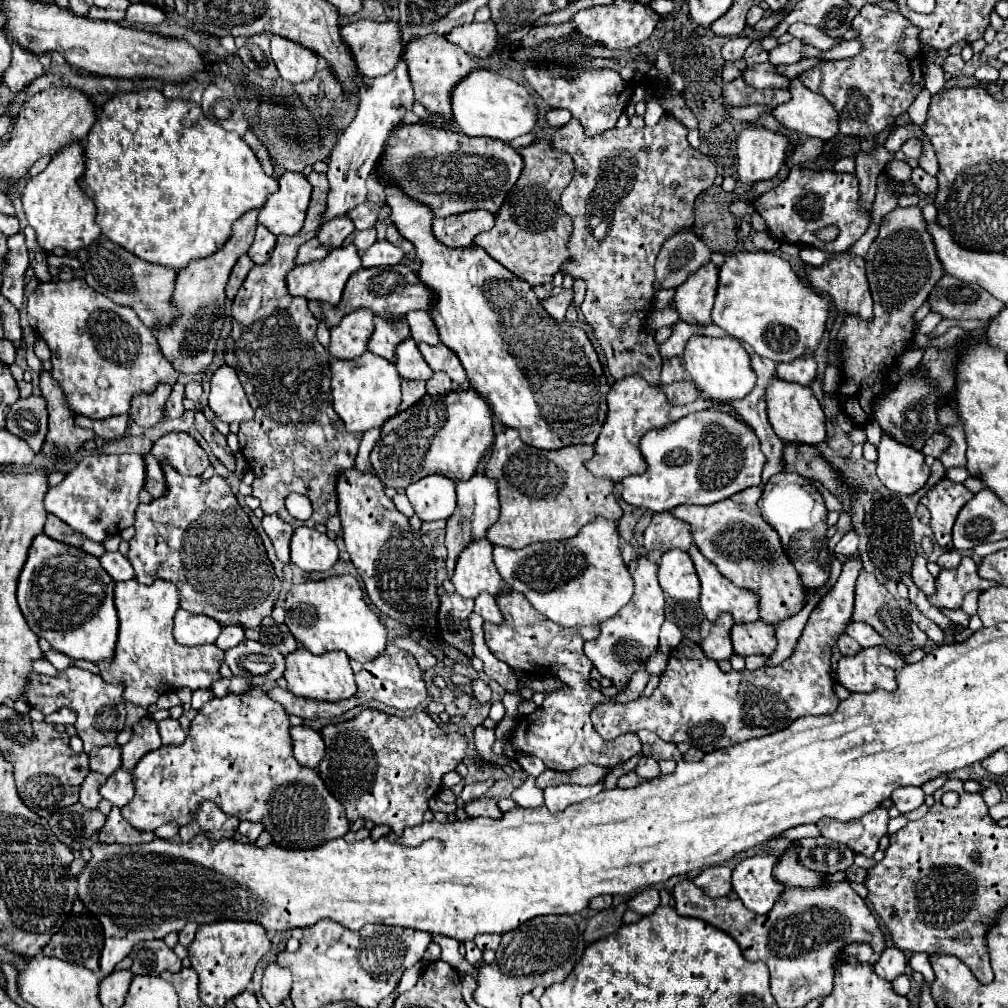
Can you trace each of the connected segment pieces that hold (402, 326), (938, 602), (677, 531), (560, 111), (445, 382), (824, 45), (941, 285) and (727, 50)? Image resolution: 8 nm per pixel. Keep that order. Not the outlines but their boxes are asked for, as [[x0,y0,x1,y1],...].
[[368,316,410,362],[928,558,992,608],[644,512,692,552],[546,108,572,128],[428,372,452,396],[788,24,840,50],[930,274,1004,320],[722,36,754,61]]

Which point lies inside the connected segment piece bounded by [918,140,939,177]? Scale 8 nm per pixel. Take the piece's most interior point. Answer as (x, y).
(928, 161)

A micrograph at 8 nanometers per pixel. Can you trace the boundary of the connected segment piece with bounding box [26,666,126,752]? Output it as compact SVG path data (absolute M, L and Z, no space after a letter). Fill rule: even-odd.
M76 666L62 670L54 678L34 672L30 678L30 688L26 692L26 702L46 716L62 706L74 710L78 716L76 730L80 732L80 738L84 742L84 752L90 752L100 746L118 746L116 736L124 730L126 724L122 684L106 684L98 674L80 670Z

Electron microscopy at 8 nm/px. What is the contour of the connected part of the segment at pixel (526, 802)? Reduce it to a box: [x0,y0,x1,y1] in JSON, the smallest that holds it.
[512,776,544,808]

